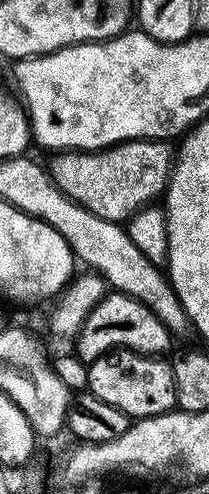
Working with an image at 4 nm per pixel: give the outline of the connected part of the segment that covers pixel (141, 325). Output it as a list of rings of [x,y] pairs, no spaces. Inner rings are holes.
[[[112,291],[103,297],[97,310],[93,310],[93,314],[80,330],[77,337],[77,345],[79,344],[77,356],[88,366],[97,362],[97,358],[120,350],[163,358],[168,355],[171,340],[173,334],[167,329],[165,322],[161,322],[161,318],[157,318],[157,314],[149,310],[149,306],[145,306],[132,296],[125,295],[124,292]]]

